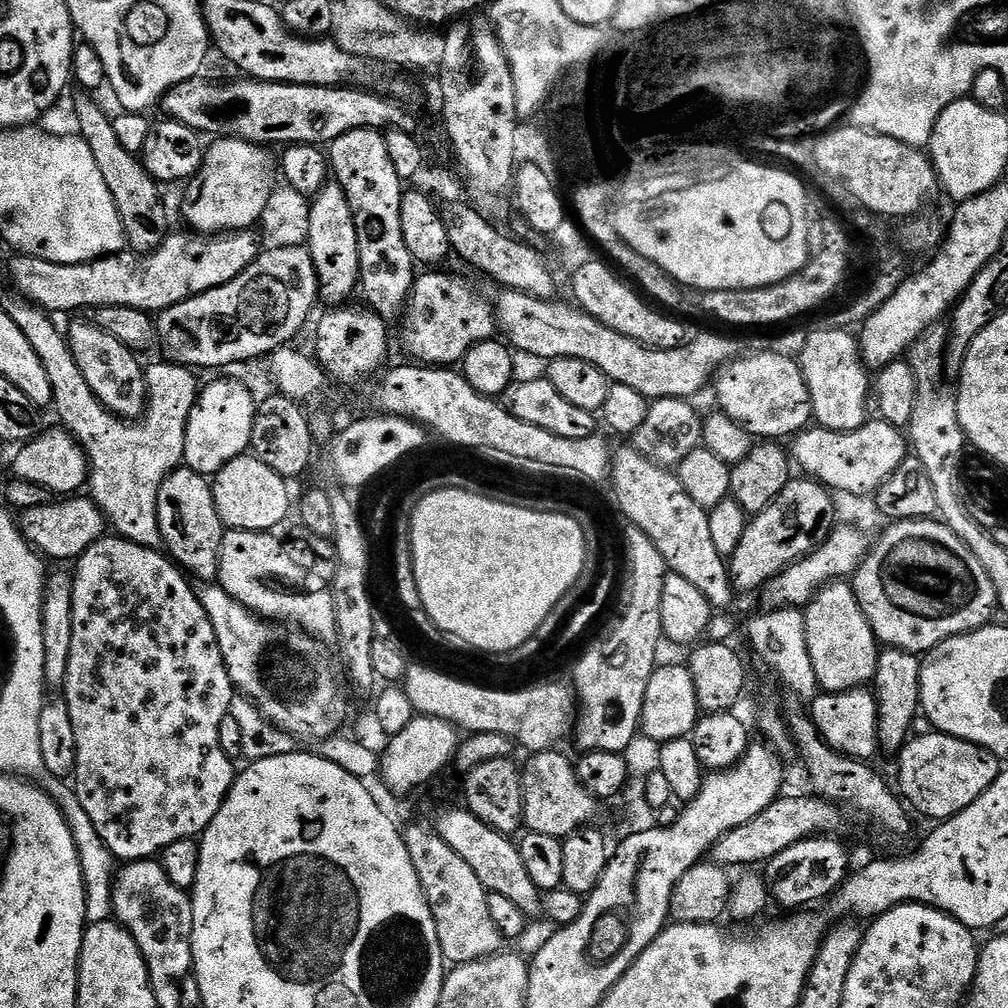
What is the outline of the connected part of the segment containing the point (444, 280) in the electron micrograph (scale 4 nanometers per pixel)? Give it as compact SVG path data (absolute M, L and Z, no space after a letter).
M428 270L417 275L412 287L410 303L406 308L408 328L412 331L412 352L424 366L456 366L475 344L493 339L498 332L498 319L493 305L488 304L456 276L447 276L444 270Z

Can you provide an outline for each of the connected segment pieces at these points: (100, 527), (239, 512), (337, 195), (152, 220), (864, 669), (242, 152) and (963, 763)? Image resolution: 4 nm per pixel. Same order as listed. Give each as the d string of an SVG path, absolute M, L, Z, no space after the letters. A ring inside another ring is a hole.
M76 494L61 500L64 500L61 504L51 502L37 508L23 509L19 513L18 523L45 557L53 556L56 560L72 562L106 534L106 517L99 504L87 495Z
M245 454L234 458L221 472L216 473L212 484L212 493L220 519L229 529L246 530L247 532L272 532L287 518L291 508L293 511L294 500L292 504L292 496L288 493L288 488L290 488L289 481L274 470L270 470L270 466L266 466L266 462L259 460L255 454Z
M329 182L311 201L312 217L307 248L312 251L322 281L320 300L328 306L340 306L352 291L357 291L360 279L360 251L358 250L358 230L356 229L356 213L352 207L343 185Z
M84 90L76 92L72 106L79 128L77 131L88 142L102 176L110 186L111 196L118 206L119 216L123 222L127 245L133 252L153 252L165 242L171 231L168 210L160 194L161 187L147 172L143 161L122 146L118 134L114 131L111 117L107 116L91 97L93 95Z
M833 582L824 585L813 596L812 601L803 609L804 629L806 630L806 646L810 654L810 662L814 666L816 683L824 692L852 692L855 688L871 685L875 678L876 663L882 651L876 639L872 623L864 617L856 601L856 592L851 583Z
M220 138L213 144L216 145L204 154L196 197L184 212L187 227L200 234L235 234L259 225L267 203L278 187L277 157L272 157L267 147L249 140Z
M928 730L925 736L915 736L913 735L898 753L898 759L900 759L898 792L909 805L912 803L922 815L929 816L932 822L946 821L951 816L956 816L962 810L966 810L966 806L973 804L1000 776L1002 762L985 748L935 730Z

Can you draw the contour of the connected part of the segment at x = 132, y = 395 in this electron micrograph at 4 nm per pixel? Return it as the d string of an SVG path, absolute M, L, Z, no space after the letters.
M74 321L66 328L66 339L72 348L74 362L78 362L78 370L86 378L96 399L121 418L143 417L150 389L145 365L140 365L141 357L94 322Z

